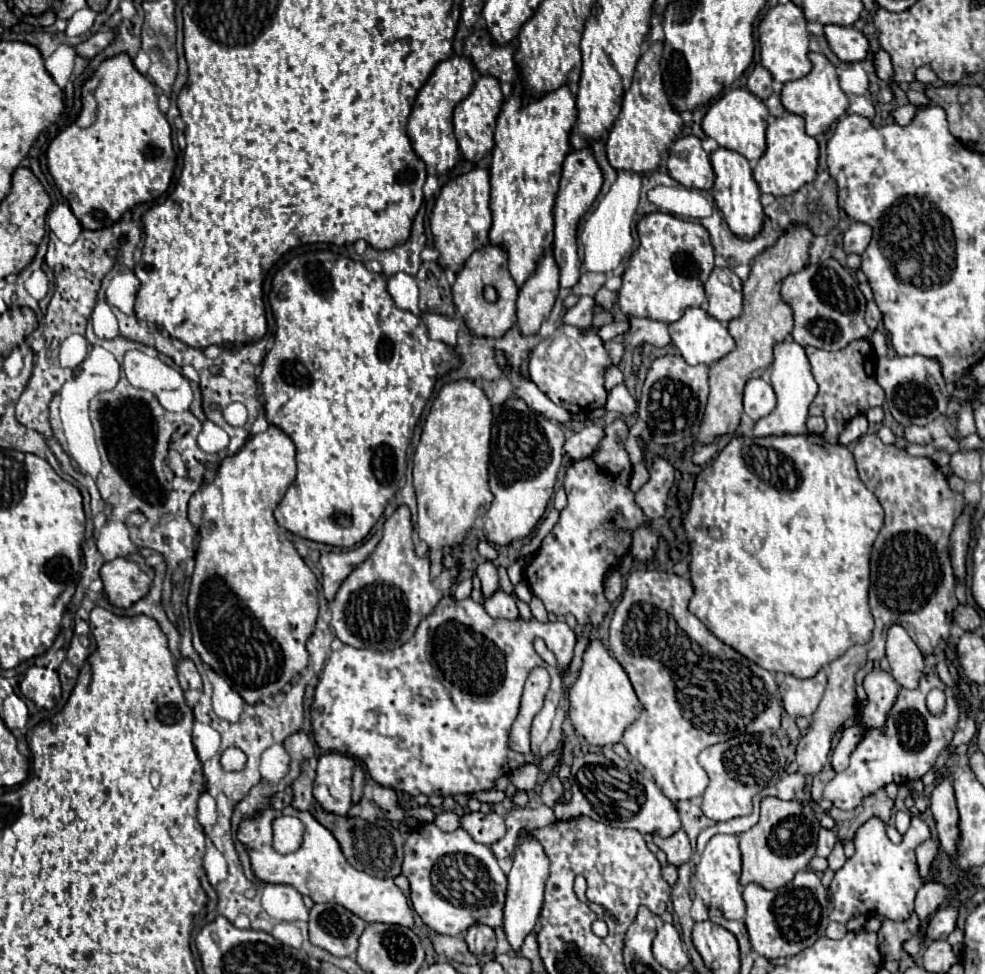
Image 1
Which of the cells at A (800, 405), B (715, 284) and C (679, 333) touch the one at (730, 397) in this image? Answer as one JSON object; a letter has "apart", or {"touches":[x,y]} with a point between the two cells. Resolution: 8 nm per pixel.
{"A":{"touches":[773,354]},"B":{"touches":[742,306]},"C":{"touches":[730,351]}}

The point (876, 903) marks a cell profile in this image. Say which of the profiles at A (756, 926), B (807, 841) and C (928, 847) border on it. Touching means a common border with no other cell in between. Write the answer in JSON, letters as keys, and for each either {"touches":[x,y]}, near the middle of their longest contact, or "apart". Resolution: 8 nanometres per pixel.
{"A":{"touches":[829,910]},"B":"apart","C":{"touches":[916,860]}}

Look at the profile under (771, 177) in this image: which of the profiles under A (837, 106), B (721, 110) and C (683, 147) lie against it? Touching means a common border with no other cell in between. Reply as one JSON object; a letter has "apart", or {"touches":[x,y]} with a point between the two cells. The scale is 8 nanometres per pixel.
{"A":{"touches":[804,125]},"B":{"touches":[765,143]},"C":"apart"}

